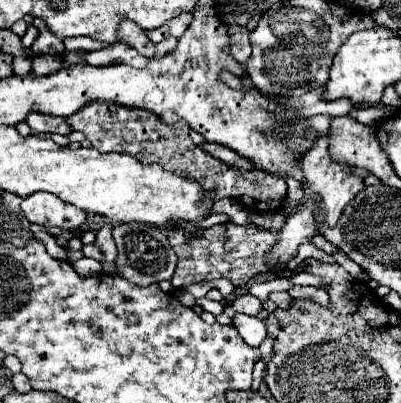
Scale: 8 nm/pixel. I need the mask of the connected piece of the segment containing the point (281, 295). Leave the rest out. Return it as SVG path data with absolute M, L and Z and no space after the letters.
M272 292L272 294L270 294L270 300L272 300L278 308L284 308L284 310L288 310L288 308L292 306L292 302L294 302L294 298L292 298L288 292Z

